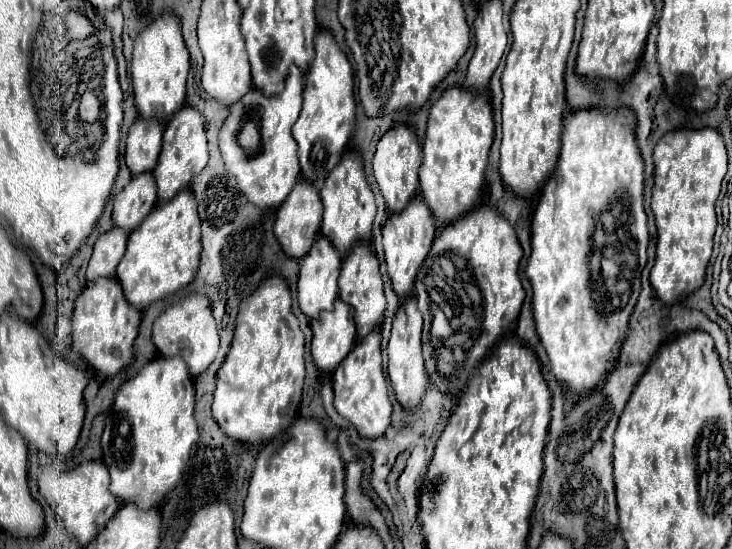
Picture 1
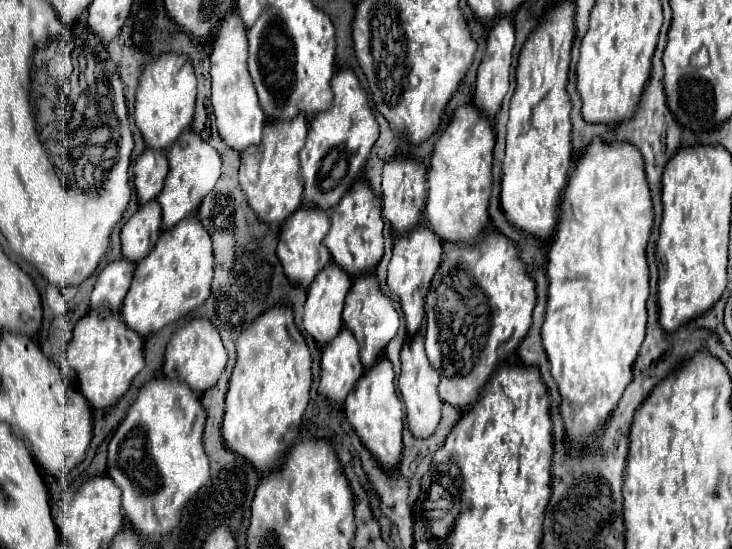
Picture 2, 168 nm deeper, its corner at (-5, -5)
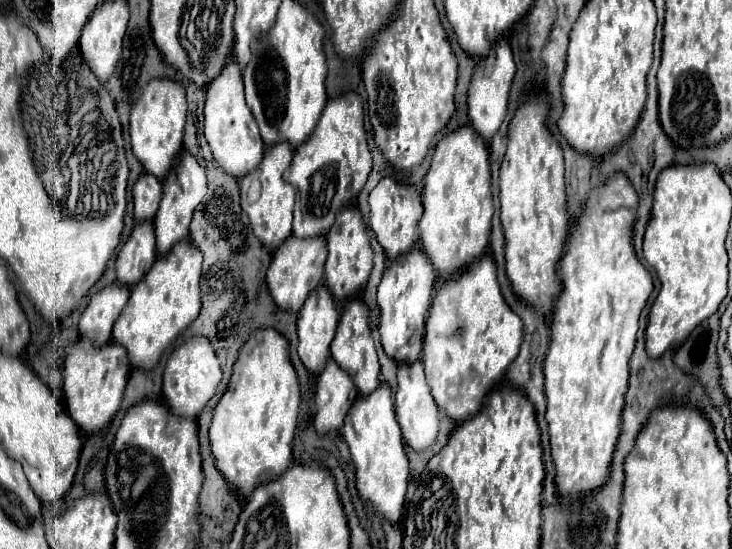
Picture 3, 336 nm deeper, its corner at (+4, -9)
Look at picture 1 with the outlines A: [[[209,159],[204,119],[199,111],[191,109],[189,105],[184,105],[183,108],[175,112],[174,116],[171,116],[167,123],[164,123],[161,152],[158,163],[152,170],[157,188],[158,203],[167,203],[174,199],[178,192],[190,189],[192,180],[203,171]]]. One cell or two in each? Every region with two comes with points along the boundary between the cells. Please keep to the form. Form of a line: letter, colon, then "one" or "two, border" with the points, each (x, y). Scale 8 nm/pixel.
A: one

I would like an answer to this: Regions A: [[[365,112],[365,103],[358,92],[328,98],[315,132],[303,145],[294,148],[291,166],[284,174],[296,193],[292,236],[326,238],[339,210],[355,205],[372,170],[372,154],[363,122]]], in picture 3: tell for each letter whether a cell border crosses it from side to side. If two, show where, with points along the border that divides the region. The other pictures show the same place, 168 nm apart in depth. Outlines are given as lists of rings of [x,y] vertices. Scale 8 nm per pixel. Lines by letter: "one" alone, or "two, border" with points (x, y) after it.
A: one

